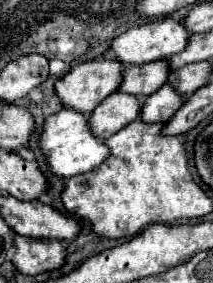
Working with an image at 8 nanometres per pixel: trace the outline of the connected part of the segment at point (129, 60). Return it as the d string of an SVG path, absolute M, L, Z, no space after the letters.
M169 16L129 28L113 40L115 58L123 64L143 64L167 58L181 52L189 42L191 32L183 22Z

